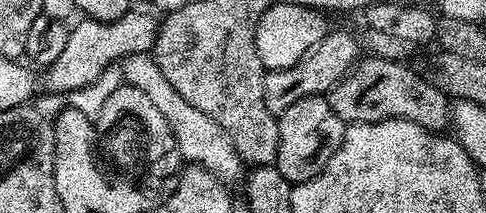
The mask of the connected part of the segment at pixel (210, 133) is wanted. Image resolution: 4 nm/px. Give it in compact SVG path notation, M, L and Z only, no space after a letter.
M142 52L126 56L121 61L122 79L131 84L137 90L142 90L151 99L153 106L165 114L165 122L169 122L169 130L173 130L173 138L177 138L180 157L188 165L198 166L209 170L213 175L218 176L224 182L232 182L239 176L239 171L245 168L243 159L237 154L237 150L231 145L231 140L223 132L217 122L209 114L201 114L197 106L185 102L177 90L173 90L169 78L161 74L161 66L157 66L154 55Z

